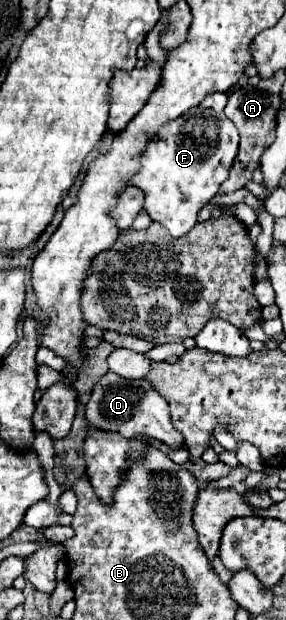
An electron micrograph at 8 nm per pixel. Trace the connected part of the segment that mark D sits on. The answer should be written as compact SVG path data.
M114 372L104 374L90 396L90 402L86 404L86 424L88 428L104 430L104 432L118 432L124 438L148 438L164 442L170 448L184 448L184 436L172 426L170 414L168 414L168 402L148 386L144 380L128 380Z

